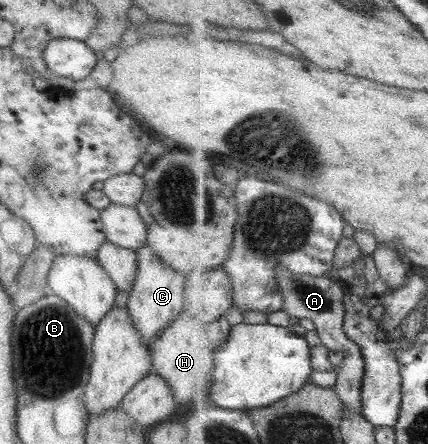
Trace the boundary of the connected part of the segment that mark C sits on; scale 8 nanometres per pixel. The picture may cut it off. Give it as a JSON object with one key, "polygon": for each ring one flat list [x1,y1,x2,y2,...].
{"polygon":[[143,243,141,247,137,251,135,251,136,255,136,271,135,271,135,277,133,277,133,283,130,289,127,293,127,303,126,303,126,311,127,315,129,315,129,319,131,319,131,325,135,327,135,330,137,333,139,333,140,339,147,344,147,349,149,349,149,344,152,343,152,340,155,340,155,336,159,336,161,332,164,331,164,328,167,327,169,323,171,323,171,319,175,319,179,313,183,311,183,294,184,294,184,283,185,283,185,277,179,273,179,271,173,271,171,267,167,267,163,261,159,257,151,251,150,247,147,247,146,243]]}

